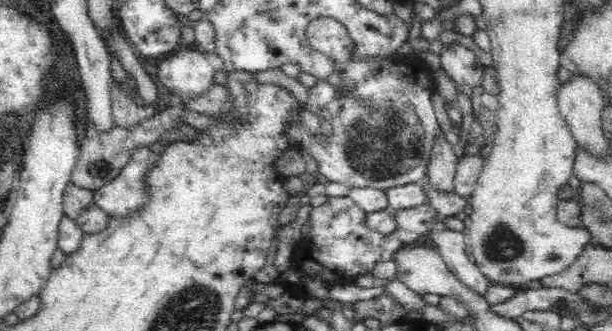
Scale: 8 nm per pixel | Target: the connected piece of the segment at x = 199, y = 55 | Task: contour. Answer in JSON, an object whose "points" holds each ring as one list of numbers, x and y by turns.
{"points":[[182,46,160,63,157,75,176,100,188,101,210,91,214,73,203,51]]}

